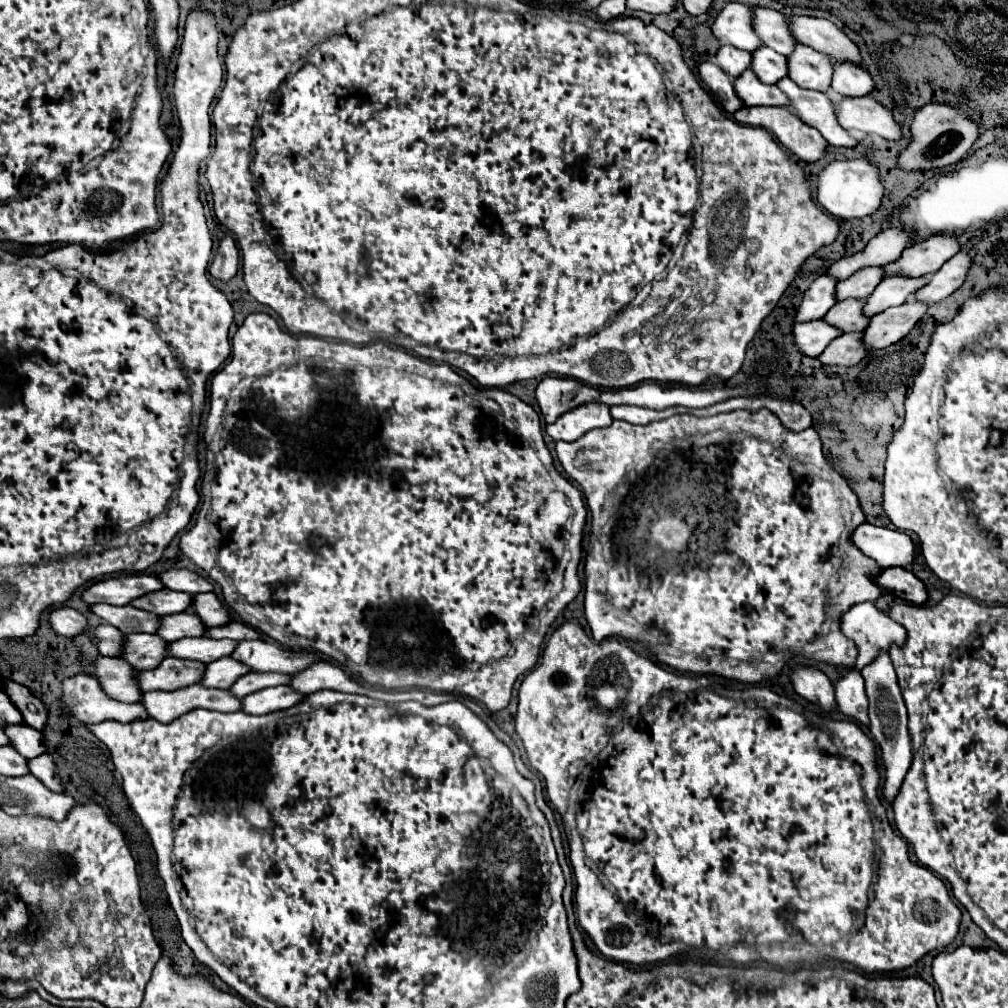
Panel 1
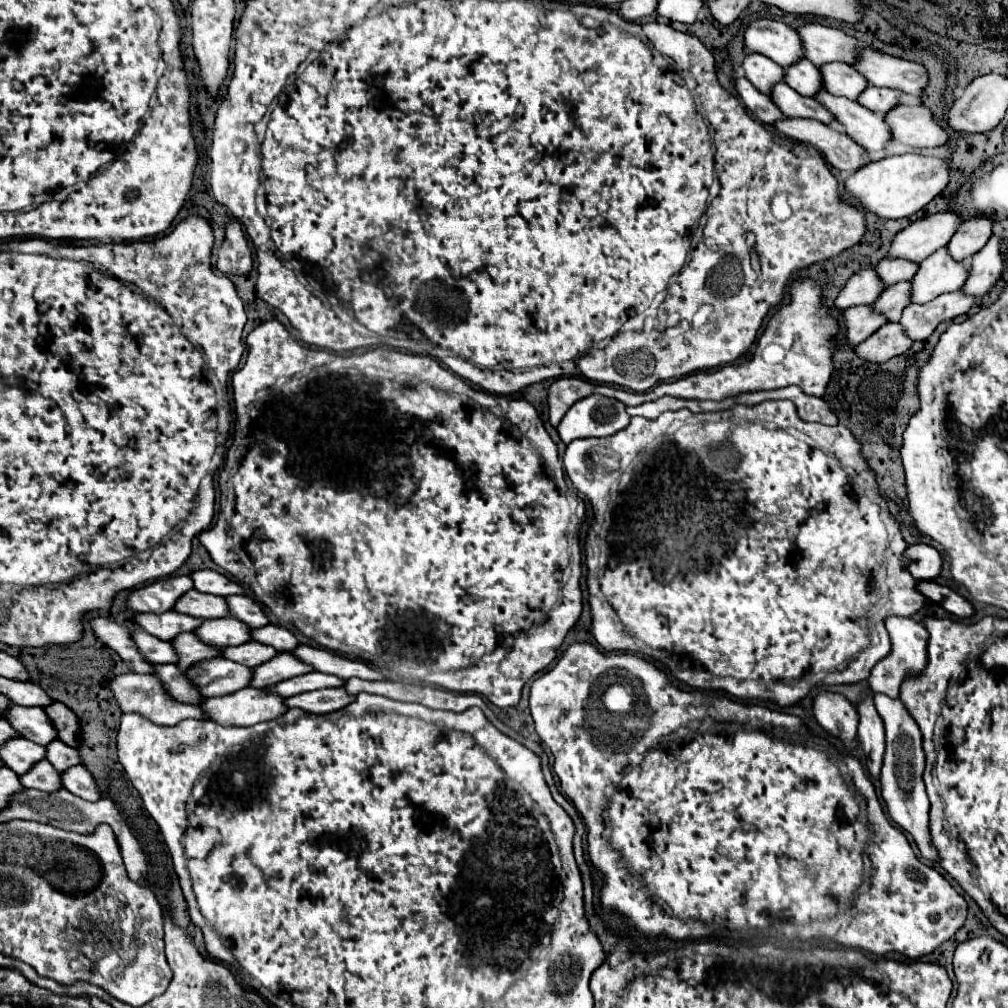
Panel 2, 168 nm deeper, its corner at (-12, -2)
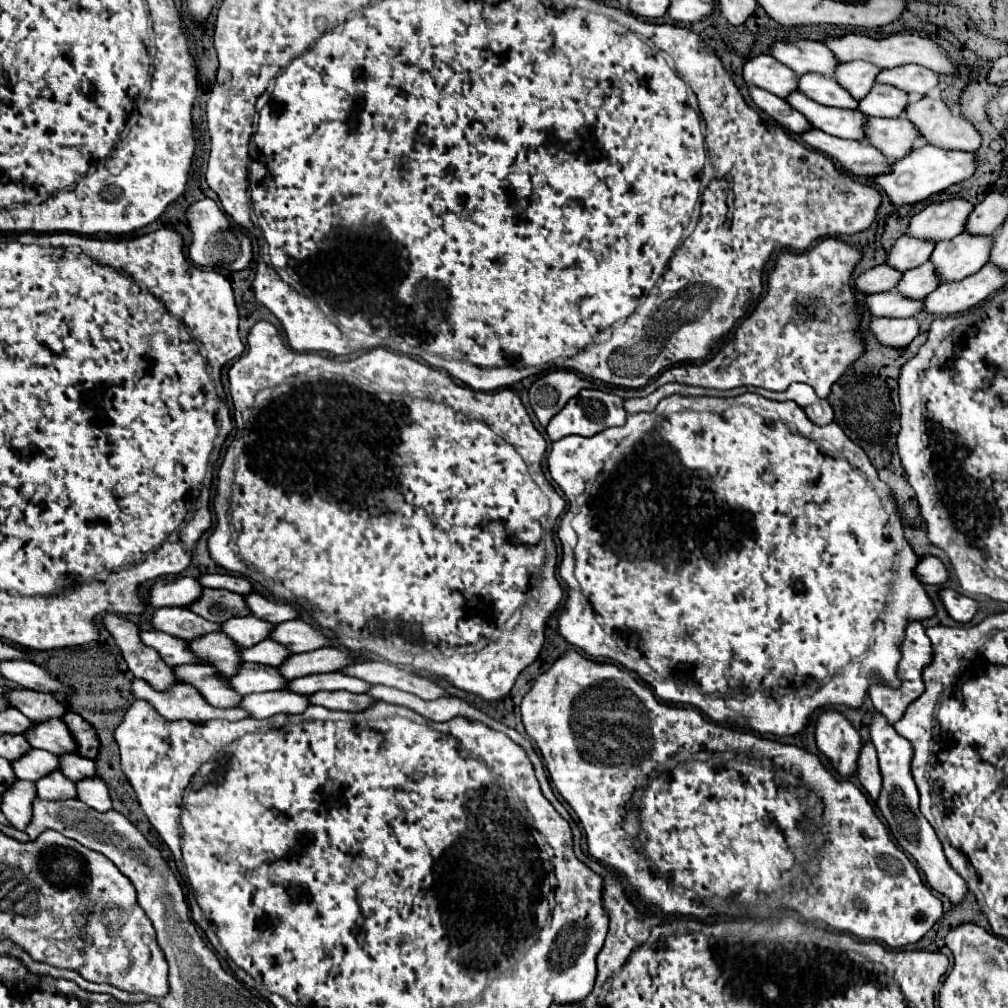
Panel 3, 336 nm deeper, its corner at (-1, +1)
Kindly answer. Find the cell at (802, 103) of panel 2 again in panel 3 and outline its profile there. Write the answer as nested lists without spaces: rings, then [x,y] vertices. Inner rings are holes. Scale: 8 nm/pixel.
[[[790,95],[786,99],[796,111],[806,115],[810,123],[816,129],[822,129],[828,135],[840,137],[840,139],[866,139],[866,115],[862,111],[848,111],[848,109],[832,109],[832,107],[822,107],[808,99],[806,95]]]

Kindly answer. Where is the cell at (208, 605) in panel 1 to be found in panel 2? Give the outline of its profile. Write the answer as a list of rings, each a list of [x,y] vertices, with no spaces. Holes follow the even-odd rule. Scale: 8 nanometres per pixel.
[[[227,596],[227,606],[229,606],[229,616],[239,618],[243,624],[251,628],[261,628],[269,624],[269,618],[261,610],[259,602],[255,602],[251,596]]]

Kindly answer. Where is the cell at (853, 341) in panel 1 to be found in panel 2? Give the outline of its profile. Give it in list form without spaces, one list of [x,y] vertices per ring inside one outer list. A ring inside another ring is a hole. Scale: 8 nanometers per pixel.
[[[883,324],[875,334],[863,340],[855,354],[867,362],[887,362],[893,356],[907,352],[911,346],[909,338],[905,338],[901,324]]]

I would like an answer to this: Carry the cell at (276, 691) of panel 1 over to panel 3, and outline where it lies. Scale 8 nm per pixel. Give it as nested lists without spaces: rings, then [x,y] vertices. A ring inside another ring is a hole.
[[[320,691],[308,699],[312,705],[322,705],[332,711],[364,711],[376,703],[370,695],[356,695],[350,691]]]

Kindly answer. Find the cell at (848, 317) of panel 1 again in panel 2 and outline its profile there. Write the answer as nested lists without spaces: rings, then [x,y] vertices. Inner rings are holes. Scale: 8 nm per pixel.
[[[899,282],[889,286],[879,294],[879,298],[871,304],[873,312],[885,316],[889,322],[899,322],[901,310],[909,304],[909,282]]]

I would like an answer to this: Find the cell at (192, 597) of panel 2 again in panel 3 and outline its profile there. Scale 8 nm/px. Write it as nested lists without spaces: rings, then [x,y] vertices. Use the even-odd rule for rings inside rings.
[[[206,589],[202,597],[190,605],[190,611],[204,617],[206,621],[224,623],[232,617],[250,615],[246,599],[238,593],[230,593],[224,589]]]

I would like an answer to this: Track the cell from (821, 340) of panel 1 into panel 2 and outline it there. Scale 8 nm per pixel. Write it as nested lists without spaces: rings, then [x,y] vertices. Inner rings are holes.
[[[853,306],[849,310],[843,310],[841,318],[845,322],[845,336],[849,346],[857,346],[861,340],[869,338],[885,324],[881,314],[873,314],[869,306]]]

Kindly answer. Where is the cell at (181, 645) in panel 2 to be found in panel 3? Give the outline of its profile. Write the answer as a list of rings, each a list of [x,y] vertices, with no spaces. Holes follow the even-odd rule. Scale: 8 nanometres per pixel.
[[[214,633],[214,635],[204,635],[202,639],[190,641],[190,649],[196,655],[202,655],[212,667],[216,667],[222,675],[232,677],[238,673],[242,657],[240,657],[240,645],[234,643],[228,635],[224,633]]]

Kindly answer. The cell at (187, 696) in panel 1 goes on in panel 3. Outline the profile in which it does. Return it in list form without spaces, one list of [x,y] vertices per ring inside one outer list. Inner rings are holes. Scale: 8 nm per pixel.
[[[284,689],[284,691],[266,691],[258,695],[246,695],[240,707],[250,711],[254,719],[268,719],[278,713],[286,713],[286,715],[304,713],[308,705],[310,701],[306,695]]]

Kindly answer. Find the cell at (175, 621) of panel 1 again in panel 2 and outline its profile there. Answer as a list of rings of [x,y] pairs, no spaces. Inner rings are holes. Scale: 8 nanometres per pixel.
[[[225,616],[225,618],[215,618],[215,620],[203,620],[201,626],[197,630],[193,630],[193,634],[209,644],[209,646],[217,646],[217,648],[225,648],[225,646],[239,646],[249,638],[249,628],[239,622],[237,618]]]

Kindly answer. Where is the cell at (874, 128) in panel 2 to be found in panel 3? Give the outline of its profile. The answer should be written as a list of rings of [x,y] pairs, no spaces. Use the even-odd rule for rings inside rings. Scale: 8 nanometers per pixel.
[[[868,117],[868,139],[874,147],[878,147],[888,159],[902,159],[914,149],[914,143],[922,139],[920,131],[906,117],[898,119],[880,119]]]

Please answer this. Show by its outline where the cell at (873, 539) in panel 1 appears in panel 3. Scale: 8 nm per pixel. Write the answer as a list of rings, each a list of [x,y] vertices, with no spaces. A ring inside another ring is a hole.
[[[924,557],[916,567],[916,575],[922,583],[944,585],[948,581],[948,571],[938,557]]]

